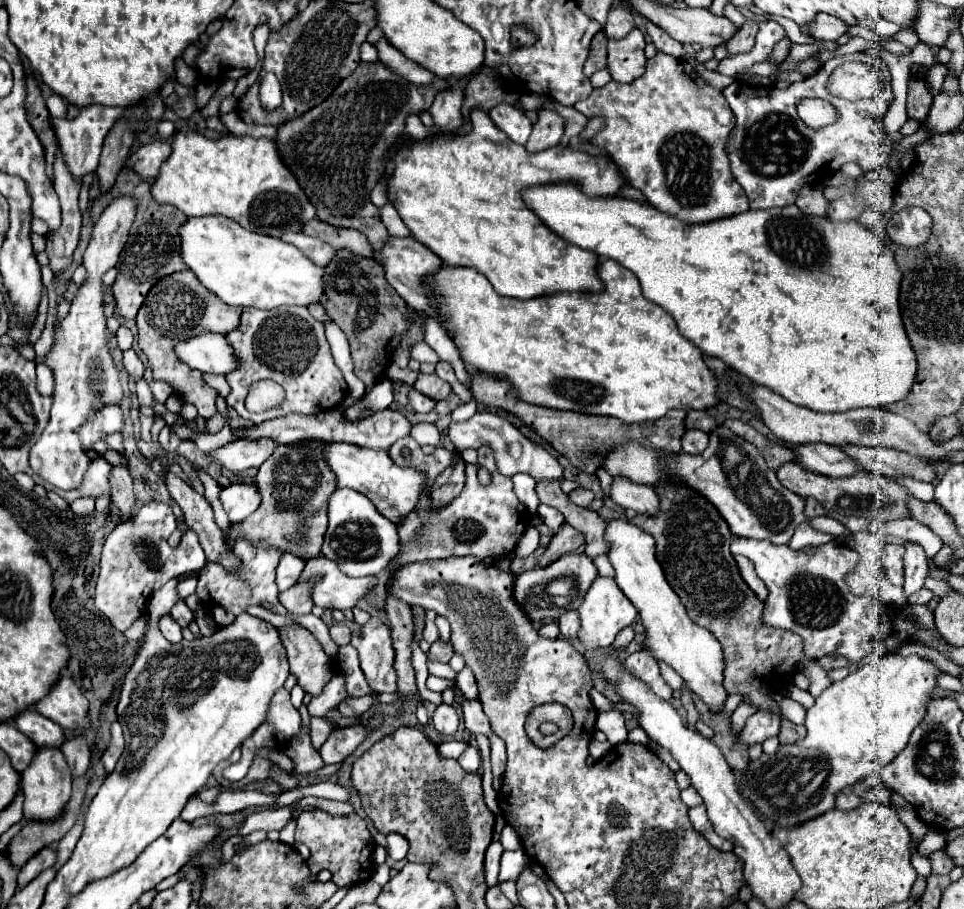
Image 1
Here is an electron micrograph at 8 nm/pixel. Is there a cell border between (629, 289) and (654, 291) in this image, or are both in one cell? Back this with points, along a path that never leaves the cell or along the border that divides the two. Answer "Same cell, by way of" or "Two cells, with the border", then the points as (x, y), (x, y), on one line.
Two cells, with the border (603, 260), (615, 260), (625, 269), (632, 271), (640, 281), (643, 295), (649, 301), (662, 307), (668, 314), (671, 314), (677, 324)

